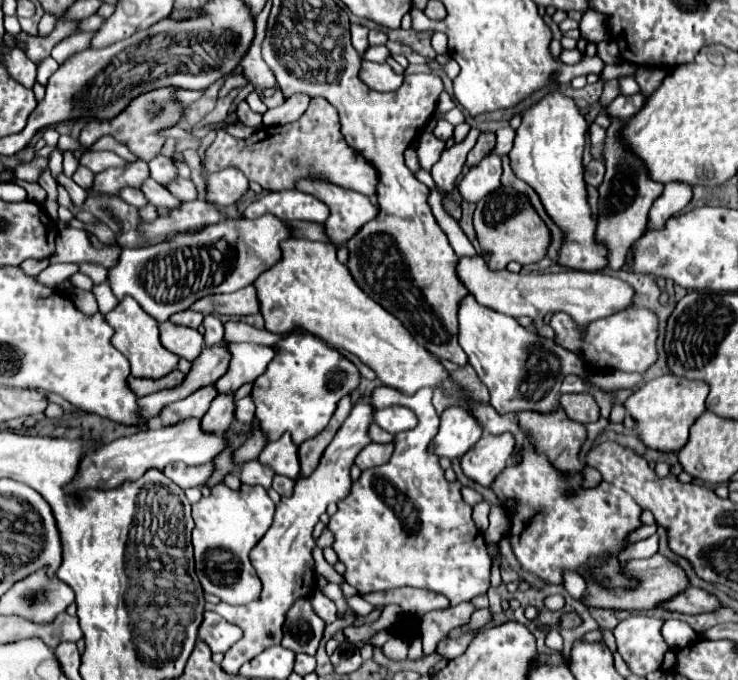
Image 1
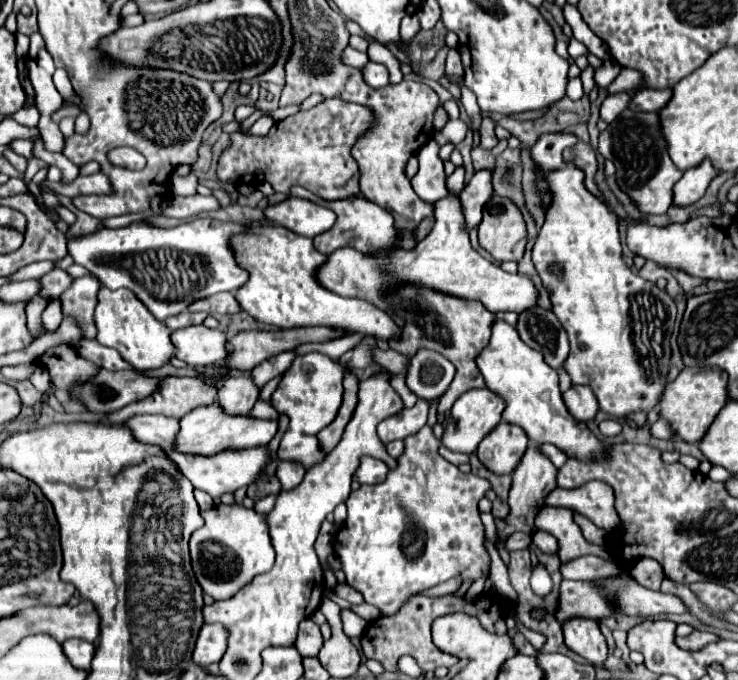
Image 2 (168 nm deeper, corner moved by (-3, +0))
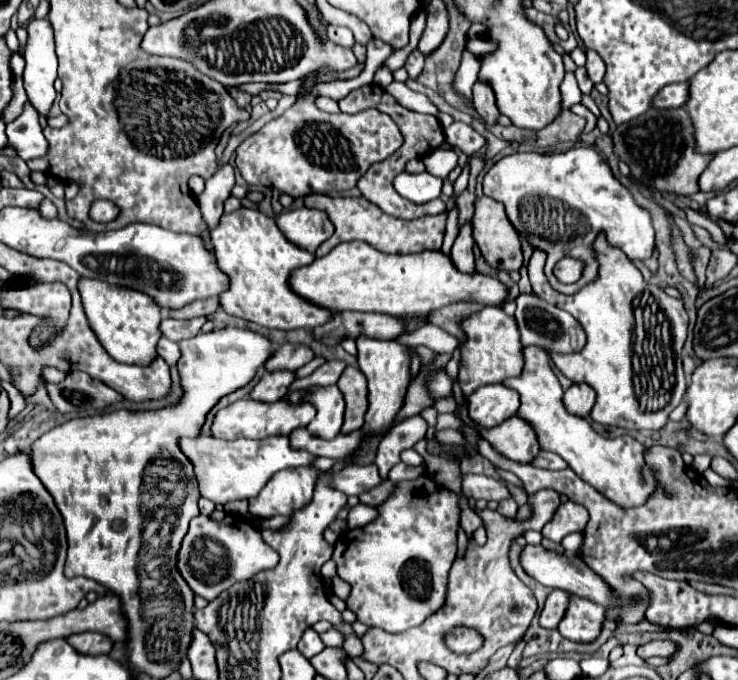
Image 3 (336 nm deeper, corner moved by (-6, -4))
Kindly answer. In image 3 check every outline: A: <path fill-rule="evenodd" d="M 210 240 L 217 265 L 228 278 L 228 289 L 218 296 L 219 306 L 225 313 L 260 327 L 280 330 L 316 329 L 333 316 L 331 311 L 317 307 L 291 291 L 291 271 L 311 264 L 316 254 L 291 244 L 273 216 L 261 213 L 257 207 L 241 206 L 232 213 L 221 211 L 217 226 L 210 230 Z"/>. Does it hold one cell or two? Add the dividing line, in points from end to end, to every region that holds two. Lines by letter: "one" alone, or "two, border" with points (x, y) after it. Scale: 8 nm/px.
A: one

